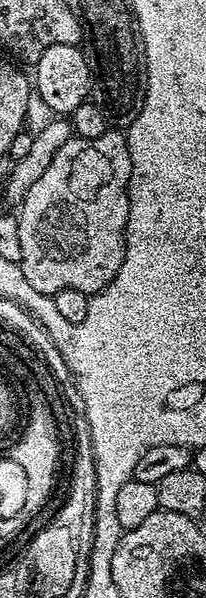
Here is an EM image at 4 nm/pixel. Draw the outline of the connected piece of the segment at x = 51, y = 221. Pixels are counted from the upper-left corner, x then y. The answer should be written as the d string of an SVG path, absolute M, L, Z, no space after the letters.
M107 130L94 140L70 138L66 144L59 146L59 150L51 158L51 166L47 166L47 170L43 170L39 182L35 182L35 186L31 186L31 190L27 190L27 194L19 205L19 211L16 213L22 255L20 266L23 270L23 278L27 278L27 282L31 282L31 286L35 286L35 290L51 297L63 290L79 290L86 294L96 294L112 282L115 274L120 270L122 262L125 261L125 223L129 220L129 176L132 173L129 141L124 131Z

